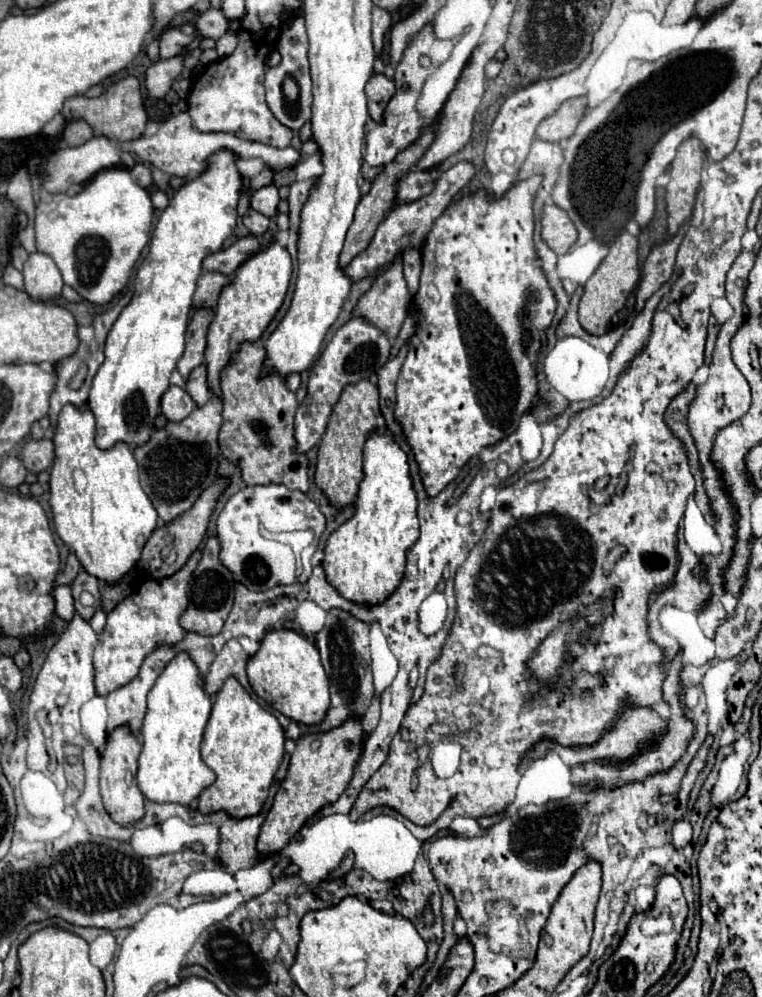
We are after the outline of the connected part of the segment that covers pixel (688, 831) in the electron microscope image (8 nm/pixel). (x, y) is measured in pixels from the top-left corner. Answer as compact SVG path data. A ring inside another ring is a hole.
M686 820L678 822L672 830L672 844L674 848L682 848L692 840L692 824L688 824Z

